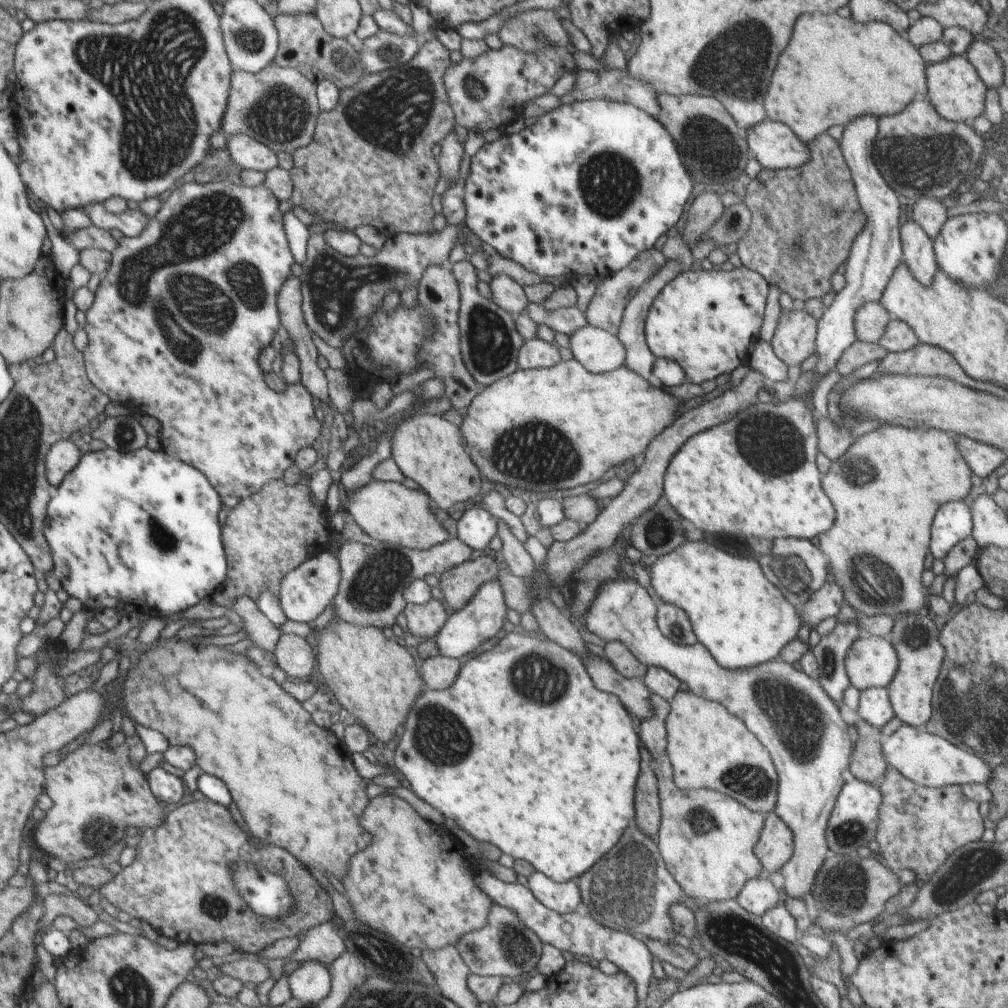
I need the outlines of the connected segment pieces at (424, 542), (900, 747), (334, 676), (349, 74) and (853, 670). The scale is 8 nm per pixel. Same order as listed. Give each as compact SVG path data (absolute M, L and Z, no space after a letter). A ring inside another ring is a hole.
M370 480L366 486L345 496L346 510L354 522L362 528L374 542L388 542L398 546L430 550L443 542L448 542L453 536L446 530L432 512L433 501L424 490L410 489L394 481Z
M912 725L900 726L891 736L885 737L882 754L889 766L893 766L908 780L932 788L950 785L982 784L992 782L994 772L984 760L984 756L976 756L972 748L963 748L944 740L942 736L920 731Z
M330 622L324 630L316 632L318 644L318 668L337 702L356 721L366 726L370 736L386 744L396 736L397 728L405 724L414 701L424 691L425 682L416 670L416 660L406 641L388 640L380 628L354 626L348 622Z
M278 13L278 16L273 21L280 44L274 62L276 65L294 67L315 84L319 81L329 79L339 90L354 86L356 82L360 82L365 76L365 65L360 61L358 50L348 43L346 39L337 39L328 34L315 13L304 14L304 16L282 16L282 14Z
M863 634L846 653L846 674L859 691L888 687L898 667L890 637Z

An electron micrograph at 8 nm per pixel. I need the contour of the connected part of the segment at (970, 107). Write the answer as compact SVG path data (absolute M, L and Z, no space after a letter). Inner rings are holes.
M951 55L946 60L930 63L926 67L926 78L927 99L942 118L955 123L970 123L983 114L988 88L965 55Z

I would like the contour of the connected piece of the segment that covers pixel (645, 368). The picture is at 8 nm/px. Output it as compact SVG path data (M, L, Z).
M668 258L666 260L666 266L662 266L656 274L652 274L652 276L638 288L635 296L629 298L628 304L625 305L624 317L622 318L622 324L620 324L620 334L617 336L624 345L624 348L626 348L626 360L624 365L626 368L634 370L634 372L637 372L650 382L652 382L650 376L652 376L652 366L654 366L656 357L650 352L650 348L648 348L648 344L646 344L646 340L644 340L644 320L652 301L660 294L660 290L669 282L672 282L680 273L680 263Z

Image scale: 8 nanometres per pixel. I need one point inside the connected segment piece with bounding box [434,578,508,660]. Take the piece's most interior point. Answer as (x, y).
(483, 617)

